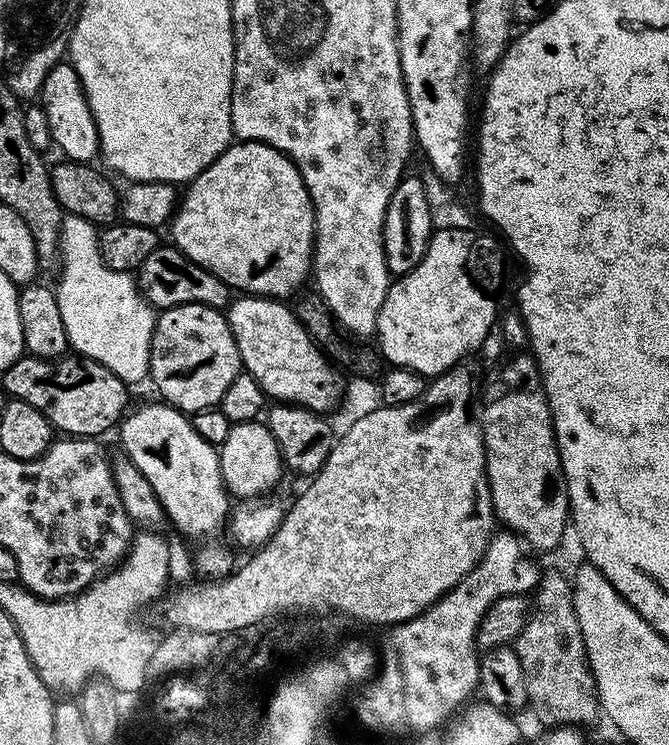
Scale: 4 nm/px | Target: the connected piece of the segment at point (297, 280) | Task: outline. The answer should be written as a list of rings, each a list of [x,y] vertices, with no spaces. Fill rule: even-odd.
[[[257,140],[229,144],[228,149],[213,164],[206,166],[206,170],[202,170],[202,174],[198,174],[183,189],[170,221],[171,228],[171,243],[179,252],[222,278],[229,289],[239,290],[249,296],[295,297],[301,291],[299,288],[303,286],[304,279],[307,276],[309,279],[314,268],[316,207],[312,205],[302,174],[292,159]]]

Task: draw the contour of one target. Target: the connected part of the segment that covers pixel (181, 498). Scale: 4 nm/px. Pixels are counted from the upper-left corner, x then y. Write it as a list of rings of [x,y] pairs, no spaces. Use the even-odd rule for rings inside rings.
[[[167,402],[148,404],[145,408],[129,411],[119,425],[120,440],[124,443],[123,455],[133,460],[146,474],[146,482],[154,490],[158,502],[164,507],[167,523],[173,524],[180,532],[188,536],[200,536],[203,532],[216,532],[220,527],[225,527],[230,516],[230,493],[225,488],[222,470],[220,469],[220,453],[217,445],[206,442],[198,430],[194,430],[191,419],[180,409],[172,407]]]

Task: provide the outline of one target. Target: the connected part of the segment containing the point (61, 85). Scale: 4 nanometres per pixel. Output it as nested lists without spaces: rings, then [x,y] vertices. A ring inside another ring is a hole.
[[[71,62],[56,64],[50,70],[50,74],[46,74],[46,82],[42,82],[40,87],[38,106],[46,114],[46,122],[50,122],[53,145],[57,149],[60,147],[67,159],[77,160],[80,164],[97,159],[100,139],[94,122],[94,114],[88,105],[88,99],[76,68]]]

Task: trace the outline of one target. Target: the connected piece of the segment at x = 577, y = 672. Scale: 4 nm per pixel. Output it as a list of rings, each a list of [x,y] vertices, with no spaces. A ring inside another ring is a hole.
[[[545,571],[534,589],[534,603],[528,613],[528,621],[522,634],[514,641],[518,662],[522,662],[522,674],[526,678],[527,707],[548,728],[585,726],[601,715],[600,698],[596,694],[596,683],[588,665],[586,646],[582,638],[582,626],[578,626],[578,614],[574,610],[572,582],[560,572]]]

